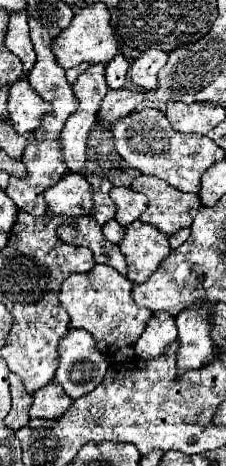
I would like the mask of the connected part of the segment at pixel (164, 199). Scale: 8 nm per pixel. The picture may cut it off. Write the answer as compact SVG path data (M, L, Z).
M139 176L133 180L131 190L141 192L149 198L147 210L141 214L141 222L155 226L159 232L171 236L181 228L191 226L191 208L199 208L201 200L197 194L185 194L165 184L165 180L155 176Z

